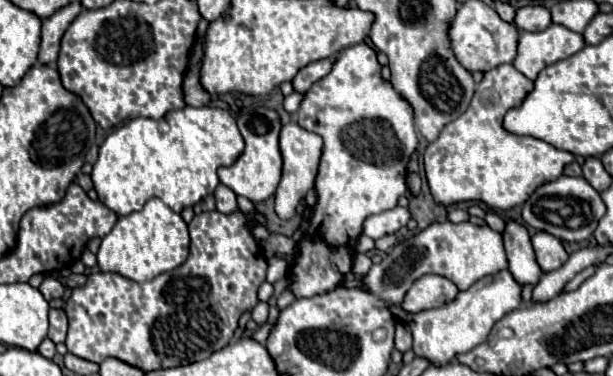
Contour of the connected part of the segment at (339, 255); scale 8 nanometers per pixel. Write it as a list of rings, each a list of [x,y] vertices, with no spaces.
[[[367,43],[349,45],[347,49],[341,49],[337,53],[335,63],[331,65],[331,73],[327,73],[327,77],[321,77],[315,85],[311,85],[311,89],[303,93],[297,111],[297,123],[323,139],[323,155],[315,181],[317,205],[311,217],[311,227],[307,229],[307,235],[299,241],[297,259],[291,265],[289,287],[295,297],[301,299],[313,297],[317,293],[327,293],[345,279],[351,269],[355,241],[361,235],[361,225],[365,217],[393,209],[397,205],[397,199],[407,191],[407,163],[419,145],[419,137],[415,131],[411,105],[407,105],[407,101],[399,97],[393,85],[383,79],[377,53]]]

